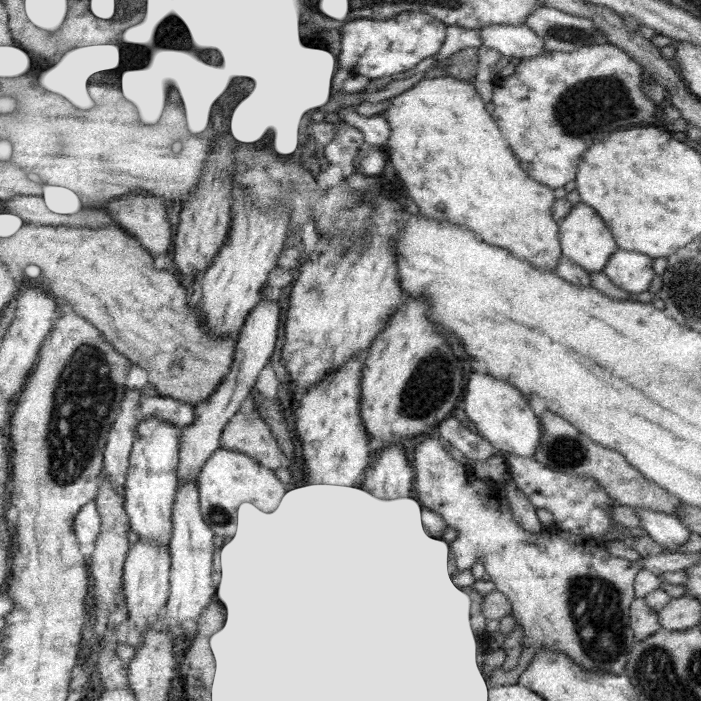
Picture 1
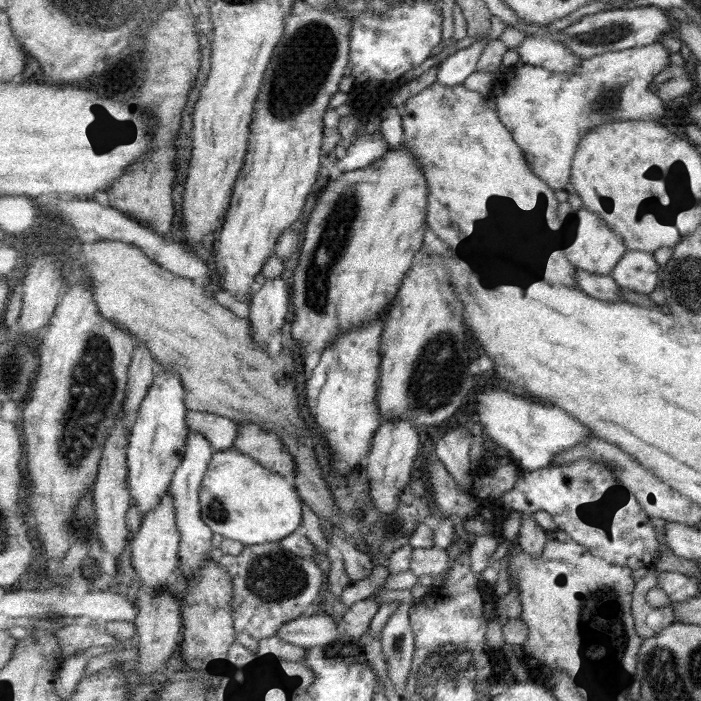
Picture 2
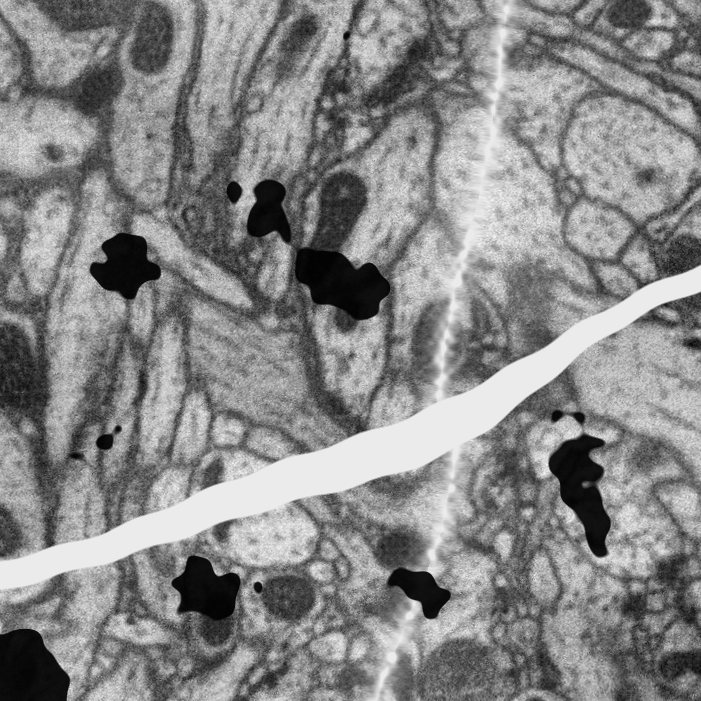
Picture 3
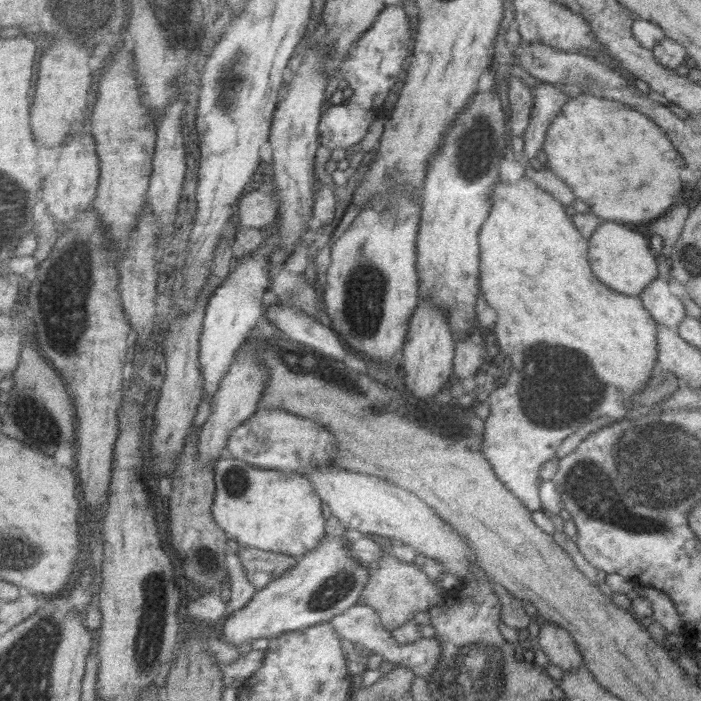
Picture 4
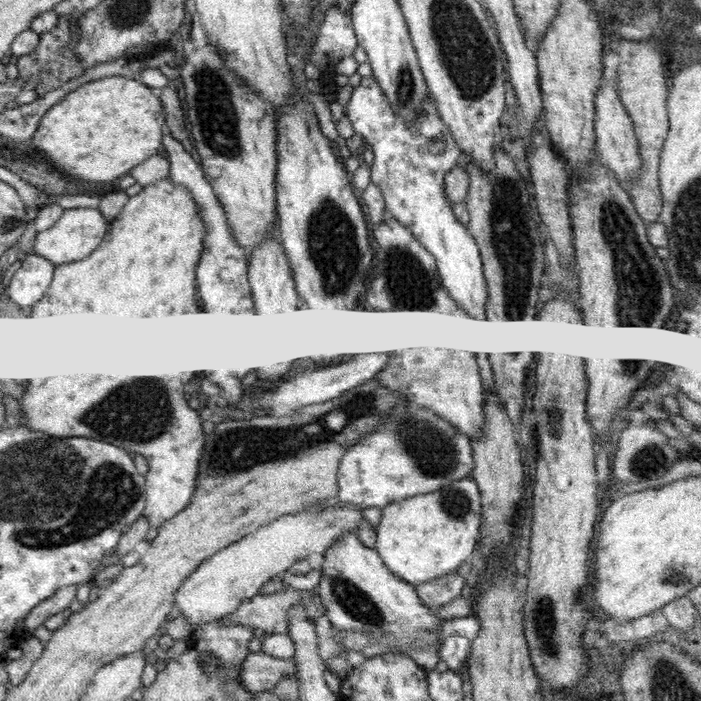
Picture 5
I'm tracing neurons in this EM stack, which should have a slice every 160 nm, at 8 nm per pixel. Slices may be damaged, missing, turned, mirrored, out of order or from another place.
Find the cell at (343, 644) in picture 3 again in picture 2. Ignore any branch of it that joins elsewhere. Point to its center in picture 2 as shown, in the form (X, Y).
(320, 630)

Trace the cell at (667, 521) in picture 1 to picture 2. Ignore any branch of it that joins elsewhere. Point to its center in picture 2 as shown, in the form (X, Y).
(686, 542)

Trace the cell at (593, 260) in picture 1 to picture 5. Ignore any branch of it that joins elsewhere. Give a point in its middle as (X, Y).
(79, 233)

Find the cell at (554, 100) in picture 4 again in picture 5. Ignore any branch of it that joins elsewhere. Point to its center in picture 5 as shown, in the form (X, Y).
(221, 282)

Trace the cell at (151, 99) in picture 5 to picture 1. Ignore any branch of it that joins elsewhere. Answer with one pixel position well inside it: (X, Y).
(655, 195)

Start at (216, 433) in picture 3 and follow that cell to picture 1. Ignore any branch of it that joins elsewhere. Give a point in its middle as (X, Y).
(180, 414)

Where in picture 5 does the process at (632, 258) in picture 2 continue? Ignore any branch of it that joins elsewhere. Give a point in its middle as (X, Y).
(32, 282)

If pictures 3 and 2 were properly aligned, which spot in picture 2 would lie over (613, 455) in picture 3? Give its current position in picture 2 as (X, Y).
(608, 453)

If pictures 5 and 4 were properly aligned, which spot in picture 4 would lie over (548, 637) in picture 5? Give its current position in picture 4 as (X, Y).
(151, 617)

